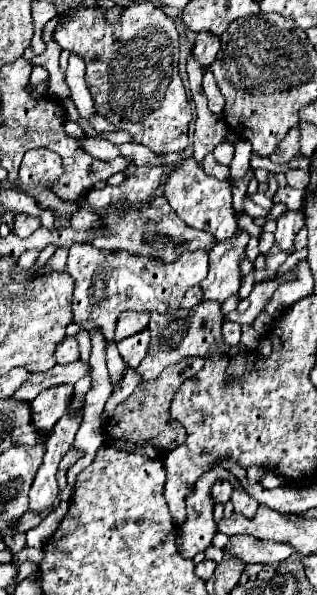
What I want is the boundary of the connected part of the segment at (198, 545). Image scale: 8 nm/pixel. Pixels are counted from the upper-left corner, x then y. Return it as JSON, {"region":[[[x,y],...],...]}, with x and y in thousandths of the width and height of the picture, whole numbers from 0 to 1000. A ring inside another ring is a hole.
{"region":[[[685,783],[669,793],[650,793],[644,800],[625,803],[612,827],[587,840],[593,871],[562,887],[562,901],[555,901],[562,931],[580,938],[612,938],[625,928],[644,928],[669,911],[681,881],[669,874],[675,847],[662,840],[662,817],[688,805],[722,808],[735,824],[763,820],[748,805],[697,783]]]}

